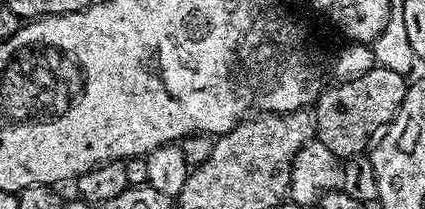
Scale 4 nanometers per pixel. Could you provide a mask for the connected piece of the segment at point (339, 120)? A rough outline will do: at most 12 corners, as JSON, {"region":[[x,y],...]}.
{"region":[[376,65],[313,104],[317,142],[345,161],[394,120],[405,74]]}

